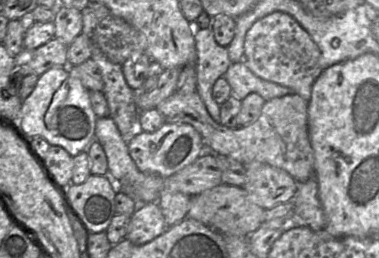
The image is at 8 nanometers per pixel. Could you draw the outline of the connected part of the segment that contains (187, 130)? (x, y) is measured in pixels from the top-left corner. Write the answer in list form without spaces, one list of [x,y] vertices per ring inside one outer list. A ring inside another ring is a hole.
[[[164,123],[156,132],[141,132],[128,143],[129,155],[142,173],[168,177],[193,163],[203,146],[201,135],[189,124]]]

